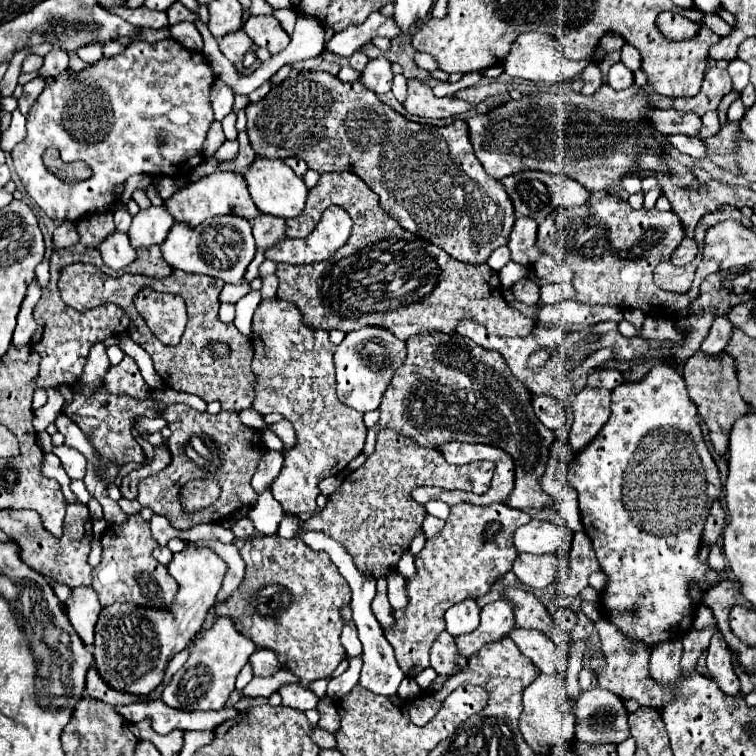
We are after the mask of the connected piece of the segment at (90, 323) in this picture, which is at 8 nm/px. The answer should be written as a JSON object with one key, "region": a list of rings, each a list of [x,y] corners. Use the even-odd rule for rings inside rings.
{"region":[[[81,243],[73,245],[73,247],[65,247],[65,249],[53,249],[53,255],[51,255],[51,279],[49,279],[41,299],[33,307],[33,319],[37,323],[37,329],[35,329],[33,337],[31,337],[31,345],[41,355],[41,367],[39,367],[39,377],[37,377],[35,389],[49,389],[49,387],[57,387],[57,385],[63,385],[63,383],[75,383],[83,373],[83,367],[87,363],[87,353],[89,353],[91,345],[95,341],[105,341],[111,335],[123,335],[127,331],[127,327],[129,327],[129,315],[121,307],[115,307],[113,303],[105,303],[105,305],[99,305],[95,309],[89,309],[89,311],[81,313],[81,311],[75,311],[75,309],[67,307],[61,301],[57,281],[59,281],[61,269],[67,267],[67,265],[73,265],[73,263],[98,265],[100,271],[112,277],[121,277],[126,273],[149,275],[149,277],[167,277],[173,271],[163,261],[161,249],[157,245],[151,247],[151,249],[139,249],[139,259],[133,261],[129,267],[119,271],[114,271],[105,266],[97,249],[87,249]]]}

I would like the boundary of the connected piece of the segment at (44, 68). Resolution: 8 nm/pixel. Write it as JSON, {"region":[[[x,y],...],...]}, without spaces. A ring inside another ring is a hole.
{"region":[[[55,47],[53,51],[49,51],[45,57],[43,57],[43,65],[41,65],[41,69],[37,71],[39,73],[39,77],[55,77],[57,73],[61,73],[63,69],[67,69],[69,67],[69,57],[67,57],[67,53],[63,51],[63,49],[59,49],[59,47]]]}

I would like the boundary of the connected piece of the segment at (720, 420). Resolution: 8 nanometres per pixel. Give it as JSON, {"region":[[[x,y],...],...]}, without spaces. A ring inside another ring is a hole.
{"region":[[[697,351],[693,357],[689,357],[683,365],[683,379],[687,383],[687,391],[691,401],[695,403],[701,419],[705,421],[709,429],[709,439],[715,447],[715,451],[725,457],[727,447],[729,447],[729,431],[735,423],[735,419],[749,415],[751,407],[741,399],[739,389],[737,389],[737,369],[735,369],[735,359],[727,355],[725,351],[717,355],[709,355],[703,351]]]}

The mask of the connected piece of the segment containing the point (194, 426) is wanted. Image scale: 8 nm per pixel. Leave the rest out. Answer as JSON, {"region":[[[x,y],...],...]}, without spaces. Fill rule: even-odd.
{"region":[[[177,403],[171,405],[161,417],[167,419],[167,427],[173,433],[167,439],[173,461],[161,473],[151,475],[139,483],[137,501],[143,507],[151,507],[157,515],[167,517],[175,529],[191,529],[199,523],[223,521],[223,517],[235,513],[239,505],[251,505],[257,501],[257,493],[251,489],[251,477],[257,469],[259,457],[263,455],[263,443],[257,433],[251,435],[251,427],[241,425],[237,413],[231,411],[221,411],[219,415],[199,413],[189,405]],[[195,477],[217,477],[221,481],[223,493],[211,507],[189,515],[183,513],[179,505],[179,489],[181,485],[185,485]]]}

